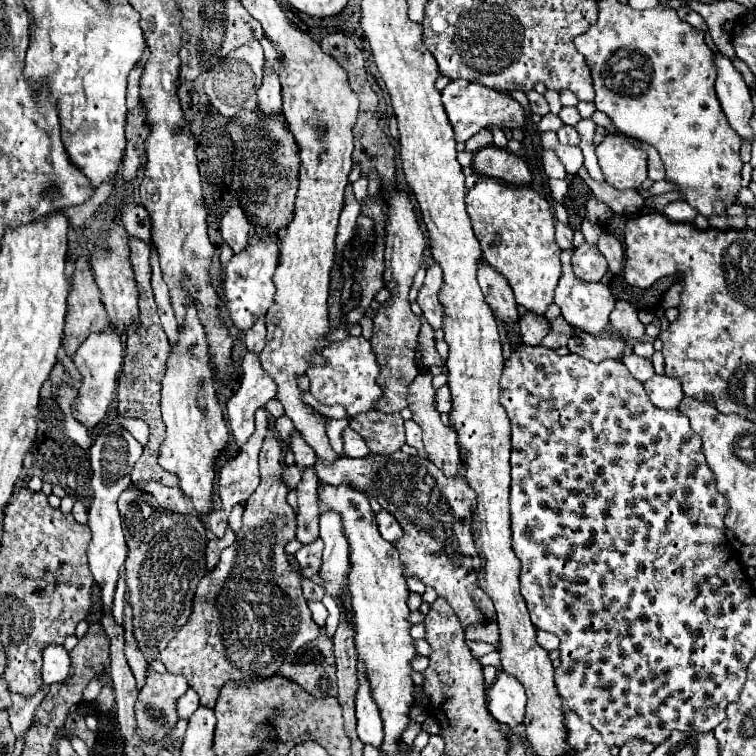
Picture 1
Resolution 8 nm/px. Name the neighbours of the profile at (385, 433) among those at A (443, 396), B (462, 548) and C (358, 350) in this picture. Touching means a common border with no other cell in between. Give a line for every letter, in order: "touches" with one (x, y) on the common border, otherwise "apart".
A: apart
B: touches (386, 455)
C: touches (364, 413)

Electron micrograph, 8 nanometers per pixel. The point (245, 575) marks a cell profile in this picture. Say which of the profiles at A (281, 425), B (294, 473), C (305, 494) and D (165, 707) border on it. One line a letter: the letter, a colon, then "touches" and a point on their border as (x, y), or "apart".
A: touches (278, 435)
B: touches (281, 480)
C: touches (296, 525)
D: touches (181, 675)

